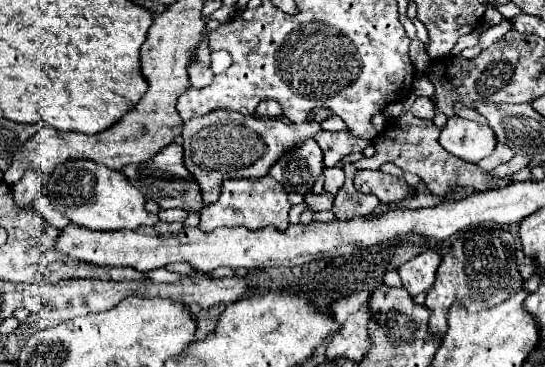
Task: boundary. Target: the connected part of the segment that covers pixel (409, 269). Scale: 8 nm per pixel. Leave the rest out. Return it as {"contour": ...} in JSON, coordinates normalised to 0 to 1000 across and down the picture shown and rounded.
{"contour":[[[780,684],[743,722],[732,728],[732,749],[739,766],[739,782],[761,809],[765,798],[787,793],[798,760],[798,738],[809,717],[809,695],[802,684]]]}

